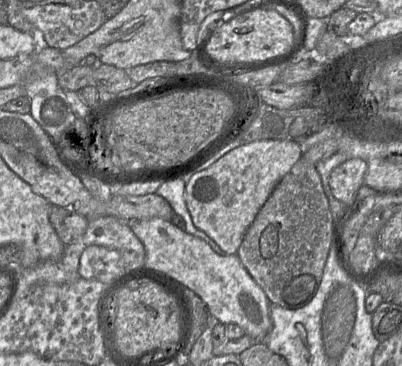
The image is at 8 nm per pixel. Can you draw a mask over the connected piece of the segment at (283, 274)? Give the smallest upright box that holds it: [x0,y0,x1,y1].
[236,158,335,309]

